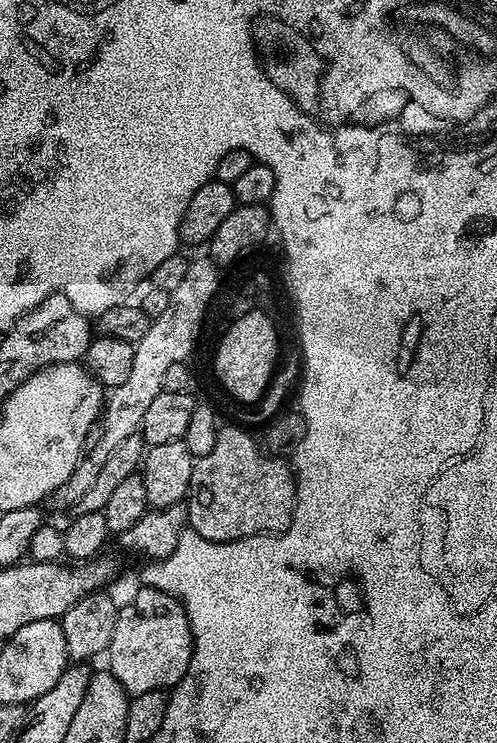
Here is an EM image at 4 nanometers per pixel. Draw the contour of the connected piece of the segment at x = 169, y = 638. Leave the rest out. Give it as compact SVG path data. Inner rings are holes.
M144 586L139 590L140 596L134 597L132 604L117 611L114 635L106 653L107 671L118 678L129 697L175 688L192 657L192 631L184 605L157 588Z

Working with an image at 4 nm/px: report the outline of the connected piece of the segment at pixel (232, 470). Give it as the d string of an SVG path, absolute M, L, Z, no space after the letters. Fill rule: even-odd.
M221 427L210 454L193 463L186 497L187 527L214 542L285 532L296 505L296 478L281 457L262 450L243 427Z

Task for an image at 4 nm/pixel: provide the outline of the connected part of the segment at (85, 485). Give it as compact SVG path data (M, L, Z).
M211 258L196 261L193 259L189 263L186 278L182 278L180 285L169 294L170 304L167 309L149 323L146 334L136 343L134 366L130 375L126 377L126 382L107 393L102 409L102 423L99 425L100 437L91 441L90 447L81 455L70 478L66 478L66 482L62 482L62 486L58 486L58 490L52 492L50 504L54 507L75 509L76 504L82 502L83 496L90 491L93 482L102 471L102 466L106 466L110 454L114 454L114 449L122 446L126 438L139 433L140 423L150 402L154 402L154 398L158 398L158 394L163 391L161 377L164 376L164 368L168 368L168 364L188 352L189 345L192 345L193 333L198 333L196 326L199 324L205 301L214 298L221 291L222 273L219 271L221 272L221 269Z

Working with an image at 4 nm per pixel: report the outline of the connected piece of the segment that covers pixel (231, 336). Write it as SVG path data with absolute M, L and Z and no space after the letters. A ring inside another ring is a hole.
M244 310L236 322L228 324L219 333L218 338L224 345L215 347L214 359L218 362L217 374L224 377L226 390L236 392L244 400L263 396L278 371L276 359L280 356L281 343L272 337L272 323L264 320L264 316L255 316Z

